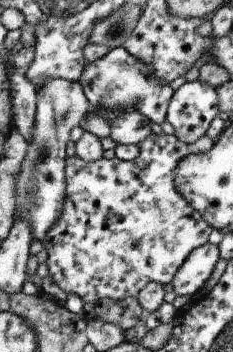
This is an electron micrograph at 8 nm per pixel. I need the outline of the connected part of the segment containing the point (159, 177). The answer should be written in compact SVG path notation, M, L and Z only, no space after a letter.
M152 134L147 140L144 140L139 146L141 147L140 155L133 160L124 161L117 155L111 159L99 159L95 162L88 163L78 156L67 156L65 170L67 173L66 199L62 215L57 221L57 225L48 232L45 237L44 245L48 251L49 274L52 280L66 293L78 294L86 303L98 304L100 300L122 301L131 297L139 297L139 293L151 282L158 282L162 285L171 283L175 279L179 269L186 263L191 253L208 243L208 237L212 233L210 222L198 211L189 201L179 193L178 182L175 181L175 169L182 165L184 157L188 154L198 155L200 152L207 152L214 147L214 141L210 137L204 136L198 138L194 143L181 142L175 135L154 135Z

